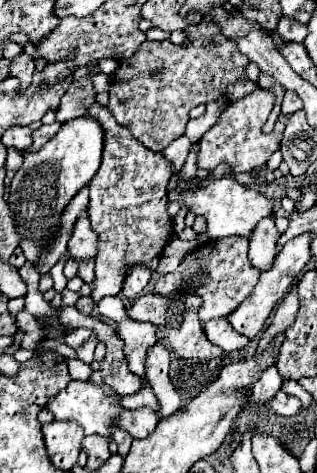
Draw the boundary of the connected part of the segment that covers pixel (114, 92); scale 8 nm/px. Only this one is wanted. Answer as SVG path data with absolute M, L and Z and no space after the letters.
M204 16L202 24L190 26L184 32L190 38L188 46L176 46L170 40L164 40L164 42L146 40L146 42L142 42L142 46L138 48L138 52L132 58L118 62L118 70L110 78L108 110L112 112L112 116L116 118L116 122L120 126L126 126L132 132L132 136L152 152L162 152L172 140L176 140L184 134L190 108L194 108L198 104L208 104L208 102L216 100L218 96L226 94L226 86L236 80L248 80L246 72L244 72L248 58L236 48L236 42L222 36L218 24L214 24L210 18Z

